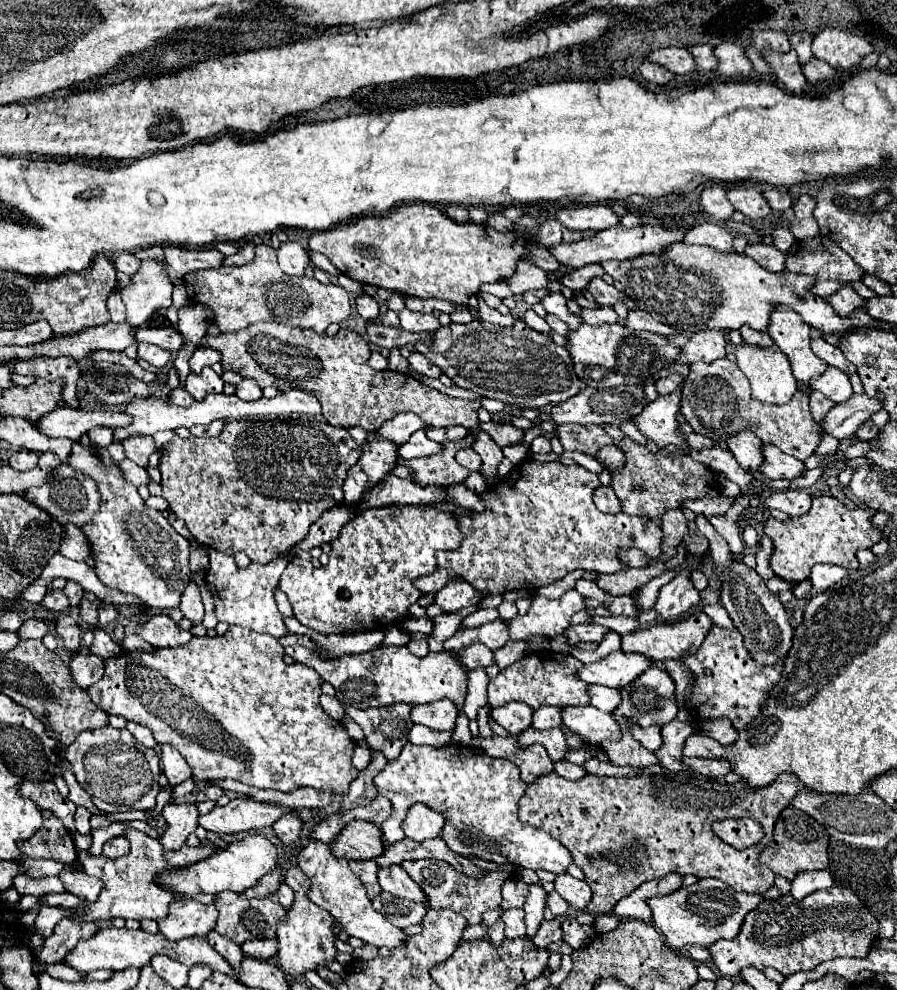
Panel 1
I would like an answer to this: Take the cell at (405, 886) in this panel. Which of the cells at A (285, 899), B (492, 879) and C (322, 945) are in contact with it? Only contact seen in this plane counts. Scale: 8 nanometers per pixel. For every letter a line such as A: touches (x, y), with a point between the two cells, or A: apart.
A: apart
B: touches (416, 883)
C: apart

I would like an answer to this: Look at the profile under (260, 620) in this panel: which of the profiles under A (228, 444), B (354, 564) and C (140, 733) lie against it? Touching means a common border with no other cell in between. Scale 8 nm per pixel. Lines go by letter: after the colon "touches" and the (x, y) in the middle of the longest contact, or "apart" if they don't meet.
A: touches (269, 561)
B: touches (282, 573)
C: apart

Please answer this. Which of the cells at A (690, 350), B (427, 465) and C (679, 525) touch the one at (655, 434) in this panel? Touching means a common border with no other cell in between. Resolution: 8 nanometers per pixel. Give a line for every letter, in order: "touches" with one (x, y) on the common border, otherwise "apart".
A: apart
B: apart
C: apart

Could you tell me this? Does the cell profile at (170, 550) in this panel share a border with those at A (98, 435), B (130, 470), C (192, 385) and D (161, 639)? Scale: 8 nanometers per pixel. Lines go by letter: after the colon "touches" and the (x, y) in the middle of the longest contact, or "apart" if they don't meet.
A: touches (100, 446)
B: touches (124, 476)
C: apart
D: touches (159, 612)

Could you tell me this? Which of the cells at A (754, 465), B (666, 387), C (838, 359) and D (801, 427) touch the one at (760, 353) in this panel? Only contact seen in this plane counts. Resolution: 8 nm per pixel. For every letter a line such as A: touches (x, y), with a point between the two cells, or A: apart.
A: apart
B: apart
C: apart
D: touches (751, 389)

